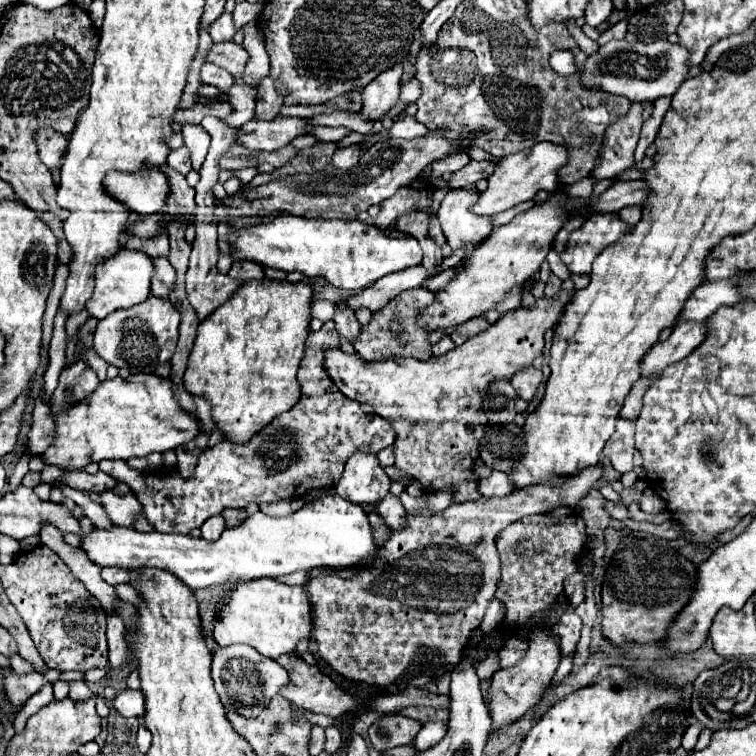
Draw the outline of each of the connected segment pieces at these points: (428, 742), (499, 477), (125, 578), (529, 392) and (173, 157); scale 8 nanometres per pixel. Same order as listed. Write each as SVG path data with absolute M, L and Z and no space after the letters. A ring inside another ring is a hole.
M425 723L423 727L421 727L419 733L415 737L415 749L417 751L427 751L427 749L431 749L433 745L437 745L441 739L443 739L443 735L445 735L445 731L447 731L447 725L445 723Z
M493 471L489 477L479 481L479 491L483 497L505 497L507 493L515 491L515 485L511 485L507 473Z
M103 567L101 577L111 583L111 585L119 585L119 583L129 583L131 581L131 571L127 569L119 569L119 567Z
M529 367L529 369L519 371L519 373L511 379L511 385L515 387L517 395L519 395L523 401L531 403L533 397L535 397L535 393L537 393L537 387L539 387L541 379L543 379L541 371L535 369L535 367Z
M181 147L171 151L171 155L167 157L167 167L179 171L181 175L187 175L191 171L191 159L189 159L189 149Z

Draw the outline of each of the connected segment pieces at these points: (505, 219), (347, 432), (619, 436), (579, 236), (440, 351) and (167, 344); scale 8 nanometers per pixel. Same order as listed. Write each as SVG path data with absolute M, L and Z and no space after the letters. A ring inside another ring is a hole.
M533 200L526 201L512 209L492 216L493 227L500 227L501 225L509 223L517 214L530 209L531 207L533 207L534 204L535 202Z
M327 321L319 331L309 333L303 361L315 363L301 363L297 373L301 396L297 405L267 423L267 427L255 433L247 443L223 439L215 447L205 449L191 479L183 479L179 473L165 473L163 469L141 473L119 459L103 459L99 469L135 491L145 507L147 521L157 531L183 535L199 529L209 517L219 515L227 507L289 501L309 489L337 485L347 457L357 451L377 453L393 445L395 429L383 417L363 413L357 401L347 399L335 383L331 383L323 359L327 349L335 347L339 347L339 335L333 321Z
M617 417L615 433L605 443L603 455L609 457L609 461L619 473L627 473L633 469L633 451L635 451L635 419Z
M595 213L583 223L583 227L569 235L567 247L561 253L561 261L575 275L589 275L593 259L607 245L631 233L631 227L633 225L623 221L617 213Z
M445 335L438 343L432 347L432 356L441 356L455 347L449 335Z
M149 297L147 301L119 309L101 319L95 329L93 349L99 357L103 357L109 365L131 369L131 373L153 373L159 365L167 363L177 347L179 337L179 311L167 299Z

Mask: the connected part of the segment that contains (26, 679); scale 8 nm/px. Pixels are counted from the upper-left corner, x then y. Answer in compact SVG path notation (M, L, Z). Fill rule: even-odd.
M3 671L3 675L5 675L5 693L7 693L9 701L17 707L25 705L25 701L33 693L37 693L47 683L47 679L51 679L51 677L43 677L39 673L17 675L13 671Z

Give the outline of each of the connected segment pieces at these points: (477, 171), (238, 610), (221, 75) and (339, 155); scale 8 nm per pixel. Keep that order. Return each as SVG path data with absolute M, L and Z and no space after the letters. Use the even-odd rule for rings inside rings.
M469 161L467 167L459 169L459 171L451 177L449 185L451 185L453 189L457 189L457 187L467 187L467 185L475 185L475 183L481 181L481 179L489 179L489 177L493 175L495 167L497 167L495 161Z
M251 579L239 583L231 595L231 603L223 607L221 619L215 623L213 637L221 647L245 643L255 647L261 655L279 659L281 655L291 655L301 639L309 639L313 631L311 621L311 601L305 587L285 585L277 579Z
M205 63L205 65L201 67L201 81L207 83L207 85L215 85L215 87L219 87L223 93L227 93L227 91L231 89L231 85L233 85L235 79L233 79L227 71L223 71L221 67L217 67L217 65L213 65L213 63Z
M351 145L347 149L337 149L333 155L333 165L337 169L347 171L347 169L355 167L355 163L359 163L359 157L361 157L361 151L355 145Z

